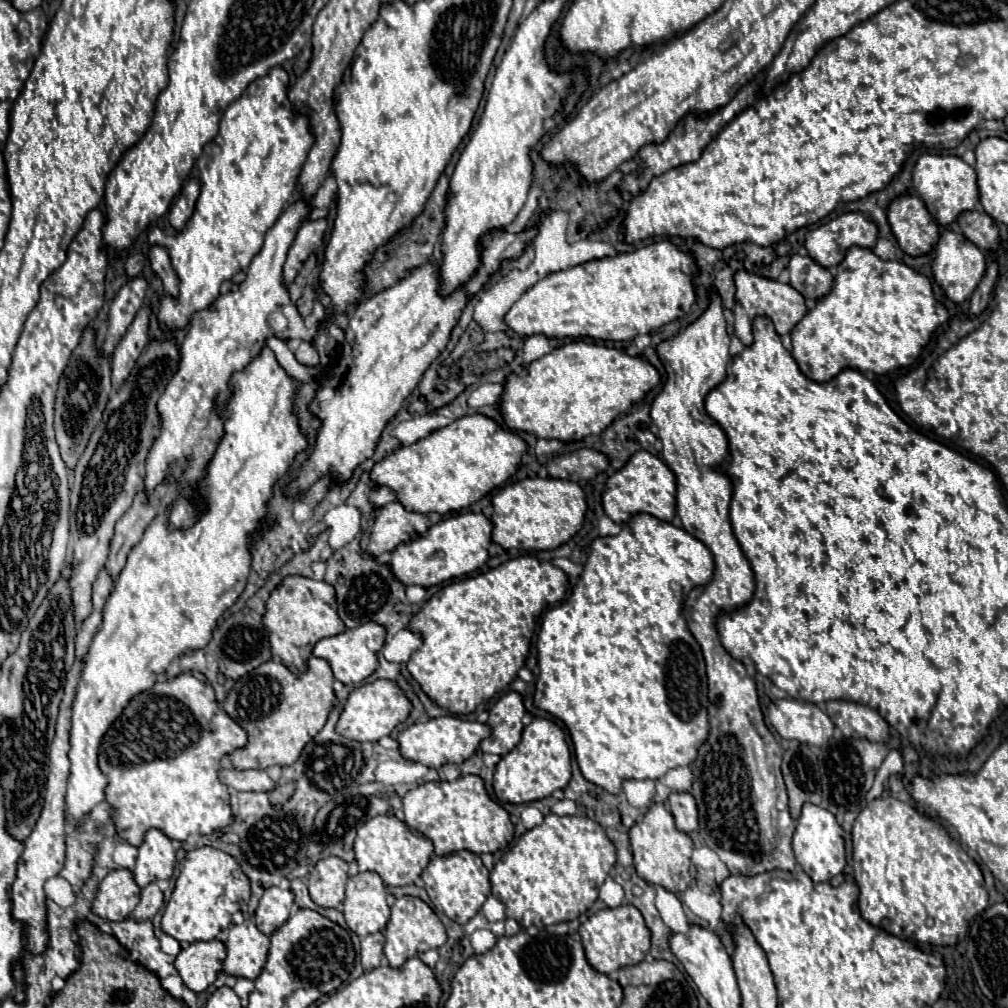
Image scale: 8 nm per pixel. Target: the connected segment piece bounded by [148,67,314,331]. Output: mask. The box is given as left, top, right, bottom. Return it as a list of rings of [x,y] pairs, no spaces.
[[[274,67],[266,77],[252,81],[238,101],[228,105],[222,115],[218,135],[206,145],[202,157],[194,165],[194,175],[202,181],[194,215],[188,219],[186,227],[172,237],[164,235],[158,227],[150,227],[148,231],[148,241],[168,251],[172,269],[180,281],[178,295],[164,295],[158,305],[158,321],[166,331],[186,329],[196,311],[210,309],[214,305],[214,301],[220,297],[222,281],[232,279],[232,275],[242,269],[248,269],[254,255],[262,249],[266,231],[278,221],[284,205],[296,191],[298,173],[314,139],[308,129],[308,119],[304,115],[294,115],[290,109],[290,101],[286,97],[288,81],[288,73],[282,67]]]

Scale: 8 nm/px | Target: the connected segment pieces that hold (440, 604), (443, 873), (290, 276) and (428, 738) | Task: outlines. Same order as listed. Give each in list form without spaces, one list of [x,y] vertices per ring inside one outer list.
[[[532,555],[516,557],[496,569],[446,585],[436,595],[432,595],[432,599],[428,599],[410,621],[410,629],[422,635],[422,647],[408,661],[410,675],[422,685],[426,695],[438,707],[444,707],[454,715],[472,713],[474,707],[488,703],[516,679],[530,653],[534,623],[550,605],[564,599],[566,587],[568,577],[562,569],[558,569],[552,561],[544,561]]]
[[[458,851],[444,857],[434,855],[424,869],[422,879],[426,883],[424,889],[428,891],[430,901],[456,923],[468,923],[480,911],[492,889],[490,871],[484,867],[482,859],[470,851]]]
[[[318,219],[318,221],[304,221],[296,233],[294,243],[290,245],[288,251],[288,259],[284,263],[284,285],[290,287],[294,283],[294,277],[298,275],[298,271],[302,269],[302,263],[306,261],[306,257],[320,245],[324,233],[326,233],[326,219]]]
[[[446,715],[446,717],[430,719],[426,723],[414,723],[414,725],[406,727],[404,731],[398,733],[398,743],[400,743],[400,751],[406,759],[418,761],[418,763],[424,763],[428,767],[438,769],[446,763],[462,765],[466,759],[470,759],[478,751],[480,741],[490,737],[490,733],[492,733],[490,727],[484,723],[464,721],[460,717]]]

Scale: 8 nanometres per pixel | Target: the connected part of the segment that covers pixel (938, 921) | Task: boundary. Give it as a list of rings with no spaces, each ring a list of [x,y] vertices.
[[[880,797],[880,799],[868,801],[868,805],[860,811],[860,815],[854,821],[852,843],[854,843],[854,879],[860,887],[860,897],[858,897],[860,913],[872,925],[876,925],[876,927],[900,937],[900,939],[920,941],[920,943],[930,943],[930,945],[956,945],[958,941],[962,941],[966,937],[970,921],[988,907],[988,891],[984,887],[984,877],[982,877],[978,863],[964,851],[964,847],[960,843],[952,841],[952,837],[948,835],[948,831],[940,823],[936,823],[932,817],[920,813],[912,803],[904,803],[904,801],[894,799],[894,797]]]

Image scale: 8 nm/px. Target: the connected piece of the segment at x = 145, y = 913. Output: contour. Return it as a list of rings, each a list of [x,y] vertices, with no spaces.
[[[150,883],[150,885],[146,885],[144,889],[142,889],[142,893],[140,893],[140,903],[136,905],[136,909],[134,909],[134,917],[138,919],[138,921],[144,921],[144,919],[152,919],[158,911],[160,911],[160,907],[164,905],[164,893],[160,891],[160,887],[156,885],[156,883]]]

